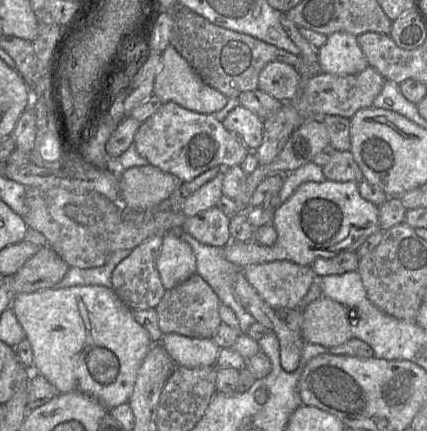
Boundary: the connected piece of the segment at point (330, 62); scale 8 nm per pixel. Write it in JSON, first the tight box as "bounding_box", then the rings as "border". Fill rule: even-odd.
{"bounding_box":[318,32,368,76],"border":[[[335,32],[328,35],[325,44],[318,49],[318,60],[323,73],[337,76],[357,74],[368,67],[357,36],[346,32]]]}

